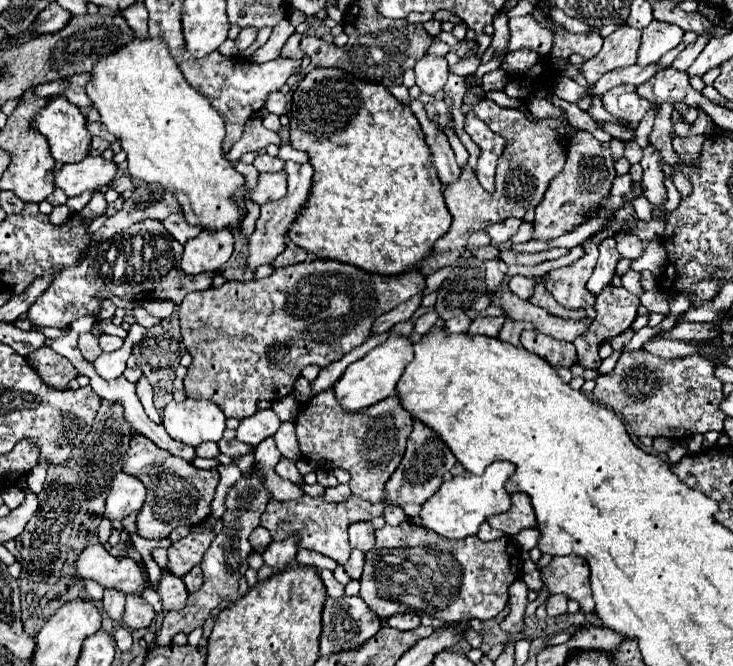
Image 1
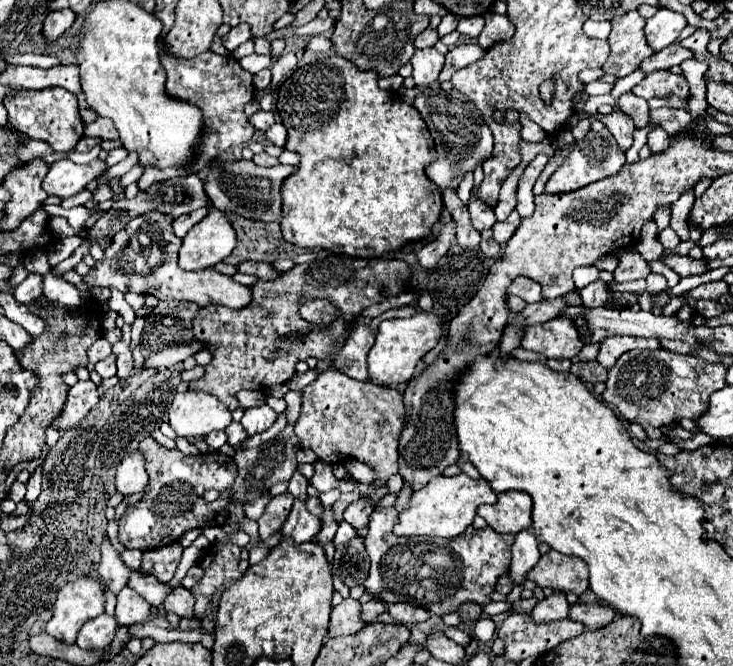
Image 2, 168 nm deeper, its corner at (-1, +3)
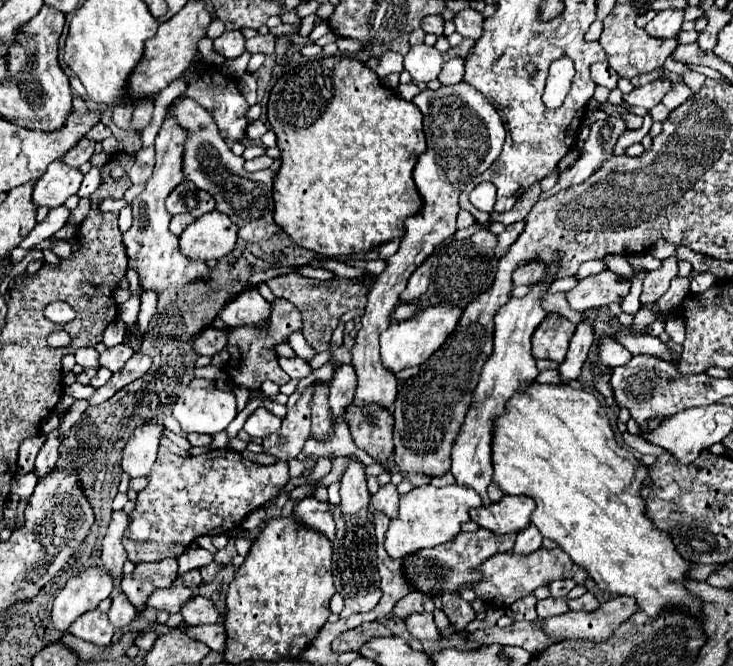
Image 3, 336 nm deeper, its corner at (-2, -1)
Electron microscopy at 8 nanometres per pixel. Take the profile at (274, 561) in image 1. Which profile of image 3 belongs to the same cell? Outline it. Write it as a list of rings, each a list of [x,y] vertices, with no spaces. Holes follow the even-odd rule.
[[[305,497],[297,503],[295,515],[299,521],[303,521],[303,525],[321,531],[329,539],[335,539],[335,521],[333,513],[329,511],[329,503],[323,503],[315,497]]]

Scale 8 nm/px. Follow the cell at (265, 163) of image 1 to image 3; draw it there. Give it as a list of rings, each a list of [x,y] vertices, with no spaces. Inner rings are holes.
[[[263,155],[263,157],[257,157],[257,159],[245,161],[243,167],[245,167],[247,171],[259,171],[259,169],[267,169],[267,167],[271,167],[271,163],[273,163],[273,159],[267,157],[267,155]]]

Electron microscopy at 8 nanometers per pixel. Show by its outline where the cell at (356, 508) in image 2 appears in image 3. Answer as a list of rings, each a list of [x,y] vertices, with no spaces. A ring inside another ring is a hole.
[[[349,455],[349,465],[341,479],[341,511],[343,515],[355,515],[369,505],[369,491],[365,483],[365,465]]]

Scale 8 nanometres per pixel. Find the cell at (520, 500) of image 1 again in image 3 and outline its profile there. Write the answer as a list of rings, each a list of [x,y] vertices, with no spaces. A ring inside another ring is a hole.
[[[505,495],[501,501],[491,503],[489,507],[471,509],[471,521],[479,527],[493,533],[517,533],[525,529],[531,521],[535,503],[527,495]]]

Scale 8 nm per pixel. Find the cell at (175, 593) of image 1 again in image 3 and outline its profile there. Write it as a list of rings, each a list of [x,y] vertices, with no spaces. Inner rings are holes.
[[[197,595],[189,603],[185,603],[181,609],[181,615],[193,627],[203,625],[203,623],[221,623],[223,621],[223,617],[215,609],[215,605],[201,595]]]

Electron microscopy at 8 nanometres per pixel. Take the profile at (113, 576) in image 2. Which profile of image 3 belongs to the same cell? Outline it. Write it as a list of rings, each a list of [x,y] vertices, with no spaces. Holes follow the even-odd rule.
[[[113,511],[113,519],[111,519],[111,525],[109,525],[109,531],[107,535],[103,537],[103,549],[101,549],[101,561],[103,561],[103,567],[115,577],[119,579],[123,575],[123,563],[127,559],[127,553],[123,549],[123,531],[127,529],[129,525],[129,515],[123,513],[123,511]]]

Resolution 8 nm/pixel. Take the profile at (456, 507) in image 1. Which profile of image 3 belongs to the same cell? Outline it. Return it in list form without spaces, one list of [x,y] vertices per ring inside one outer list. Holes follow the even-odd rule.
[[[421,485],[411,493],[401,495],[399,515],[391,519],[385,533],[385,551],[391,559],[405,559],[419,549],[435,547],[455,539],[461,531],[461,523],[469,521],[471,507],[481,507],[481,497],[473,489],[459,485],[449,485],[441,489],[435,489],[433,485]]]

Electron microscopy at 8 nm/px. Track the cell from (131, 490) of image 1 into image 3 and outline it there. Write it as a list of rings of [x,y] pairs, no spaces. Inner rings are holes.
[[[157,421],[145,423],[133,431],[123,451],[123,471],[129,477],[143,477],[151,473],[157,457],[159,439],[163,435],[163,425]]]

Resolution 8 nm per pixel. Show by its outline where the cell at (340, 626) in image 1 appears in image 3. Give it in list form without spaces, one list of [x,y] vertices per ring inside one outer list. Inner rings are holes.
[[[379,589],[373,593],[367,593],[363,597],[349,597],[349,599],[345,599],[345,609],[341,611],[341,617],[349,617],[353,613],[367,613],[367,611],[375,609],[379,599],[381,599]]]

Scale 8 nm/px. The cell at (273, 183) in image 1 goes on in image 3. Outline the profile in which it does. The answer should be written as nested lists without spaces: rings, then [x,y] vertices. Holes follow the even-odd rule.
[[[181,97],[169,107],[169,115],[177,119],[179,127],[187,131],[187,145],[183,151],[183,175],[191,179],[199,189],[211,193],[217,201],[217,211],[231,217],[239,227],[239,237],[253,243],[271,239],[279,227],[273,221],[273,177],[271,169],[247,173],[243,169],[243,157],[237,157],[219,135],[219,129],[207,111],[191,97]]]

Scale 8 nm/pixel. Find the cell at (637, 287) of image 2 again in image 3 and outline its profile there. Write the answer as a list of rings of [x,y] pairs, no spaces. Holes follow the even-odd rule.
[[[601,271],[579,281],[571,291],[567,291],[567,301],[575,311],[597,309],[609,303],[619,303],[631,289],[631,281],[619,277],[611,271]]]

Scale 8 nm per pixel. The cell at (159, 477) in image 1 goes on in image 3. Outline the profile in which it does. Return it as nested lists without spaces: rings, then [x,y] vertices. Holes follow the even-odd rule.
[[[161,447],[149,473],[149,485],[137,493],[137,507],[129,515],[131,521],[123,539],[127,557],[135,565],[167,557],[177,559],[197,537],[223,535],[239,527],[245,515],[273,499],[289,479],[285,461],[259,465],[243,459],[231,447],[209,449],[197,457],[179,457]]]

